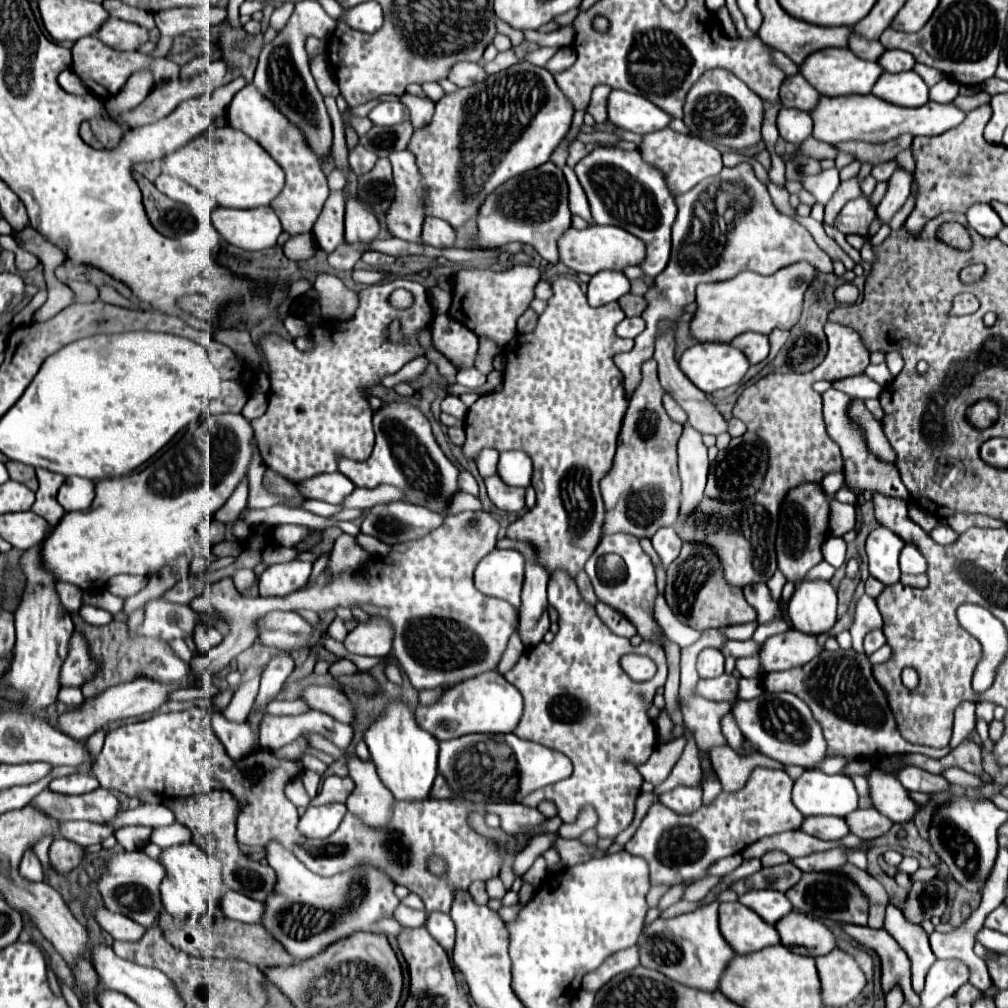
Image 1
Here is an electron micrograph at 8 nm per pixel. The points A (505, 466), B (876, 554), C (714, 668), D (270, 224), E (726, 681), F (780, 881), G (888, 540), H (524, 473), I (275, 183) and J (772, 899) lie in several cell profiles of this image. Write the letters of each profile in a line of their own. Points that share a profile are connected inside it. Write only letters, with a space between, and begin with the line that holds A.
A H
B G
C
D
E
F
I
J

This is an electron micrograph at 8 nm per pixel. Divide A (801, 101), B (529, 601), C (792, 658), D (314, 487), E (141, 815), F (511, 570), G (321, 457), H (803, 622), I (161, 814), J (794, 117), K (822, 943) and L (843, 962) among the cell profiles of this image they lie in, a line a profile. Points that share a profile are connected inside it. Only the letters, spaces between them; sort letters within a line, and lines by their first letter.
A
B
C
D
E I
F
G
H
J
K
L

